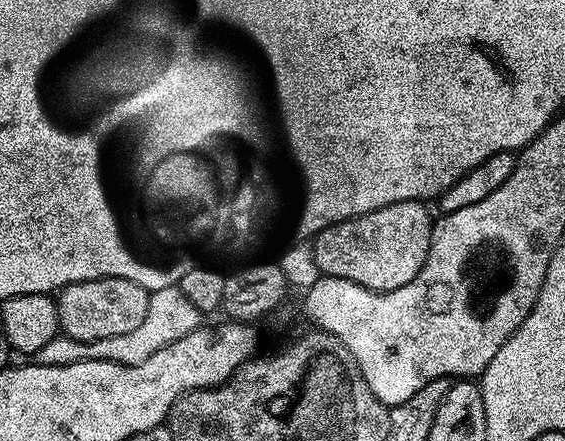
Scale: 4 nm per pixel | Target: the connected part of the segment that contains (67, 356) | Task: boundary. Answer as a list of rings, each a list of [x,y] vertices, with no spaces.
[[[178,286],[161,288],[151,294],[149,312],[145,312],[144,322],[134,332],[125,332],[125,336],[109,336],[109,340],[96,342],[78,342],[72,338],[57,336],[45,344],[34,354],[33,358],[40,366],[64,366],[77,364],[81,360],[109,360],[117,364],[141,364],[141,360],[149,360],[153,352],[173,344],[173,340],[181,340],[181,336],[189,336],[189,332],[198,330],[201,325],[201,315],[185,296],[181,296]]]

